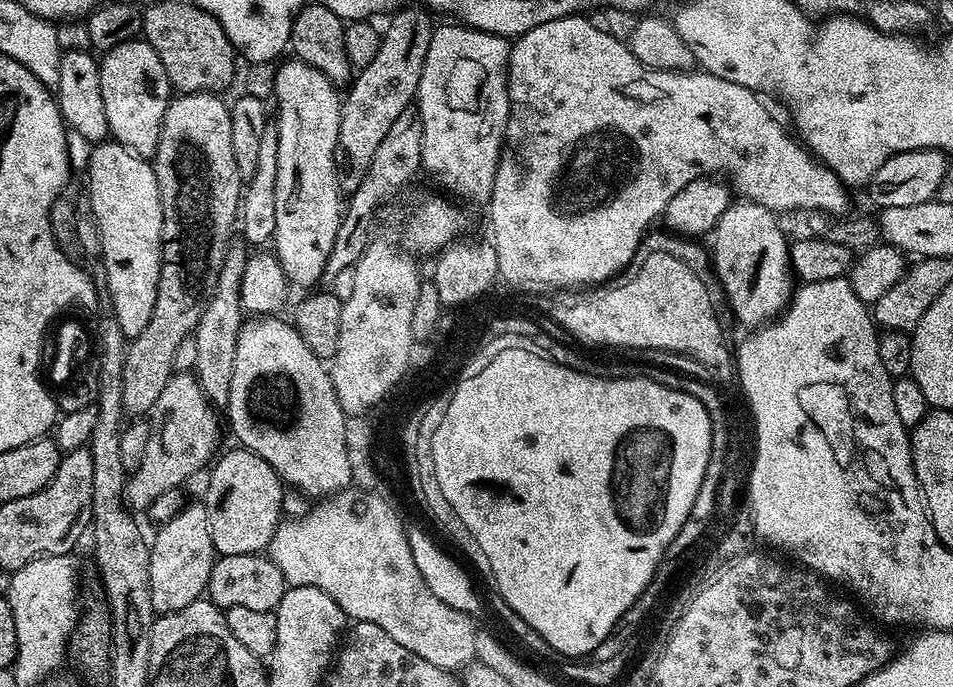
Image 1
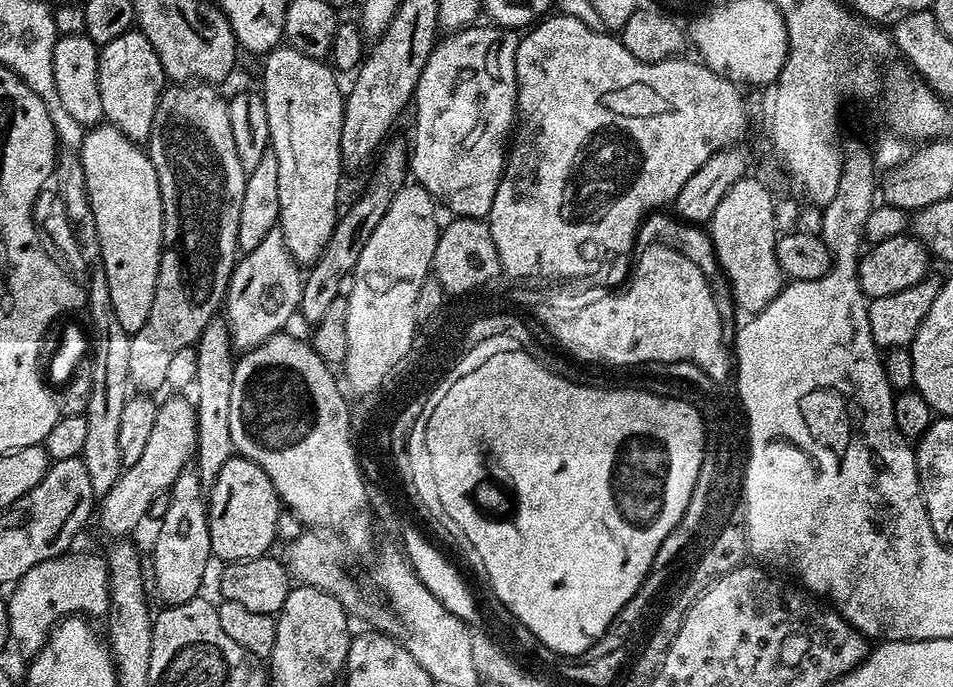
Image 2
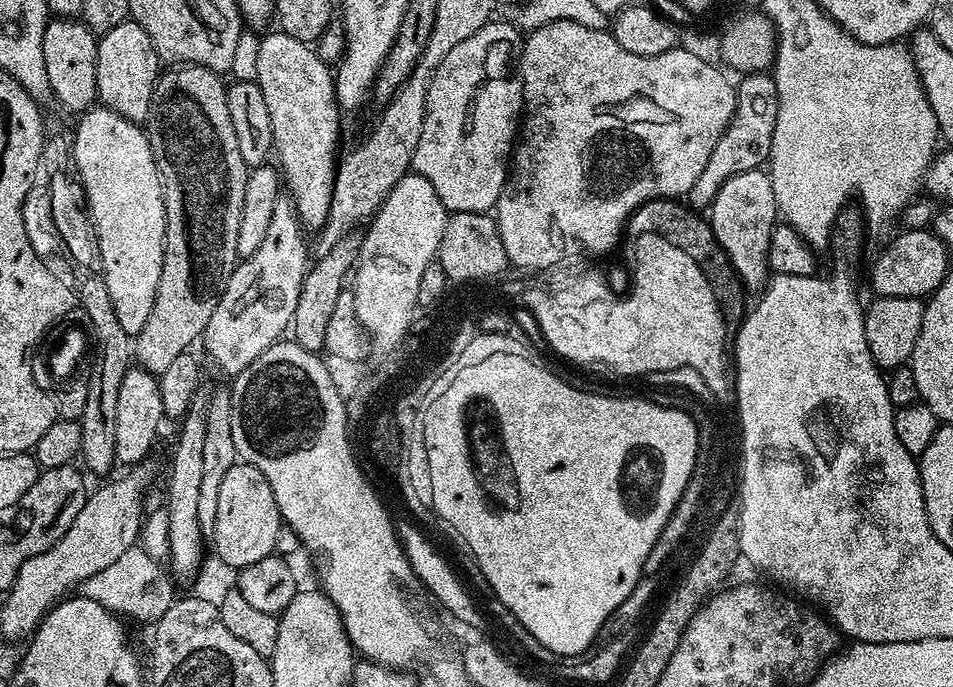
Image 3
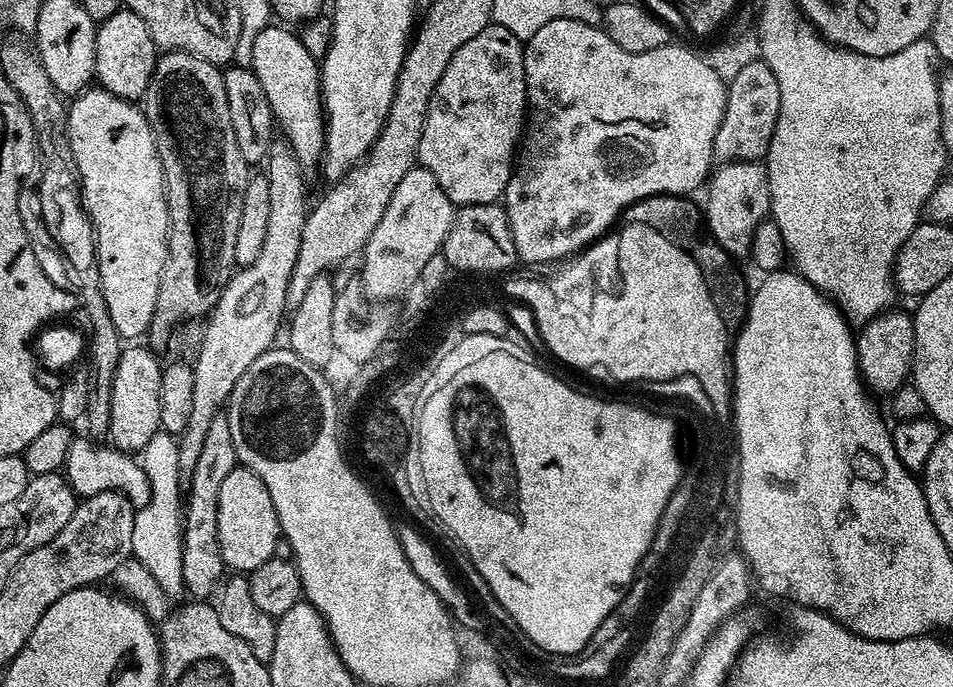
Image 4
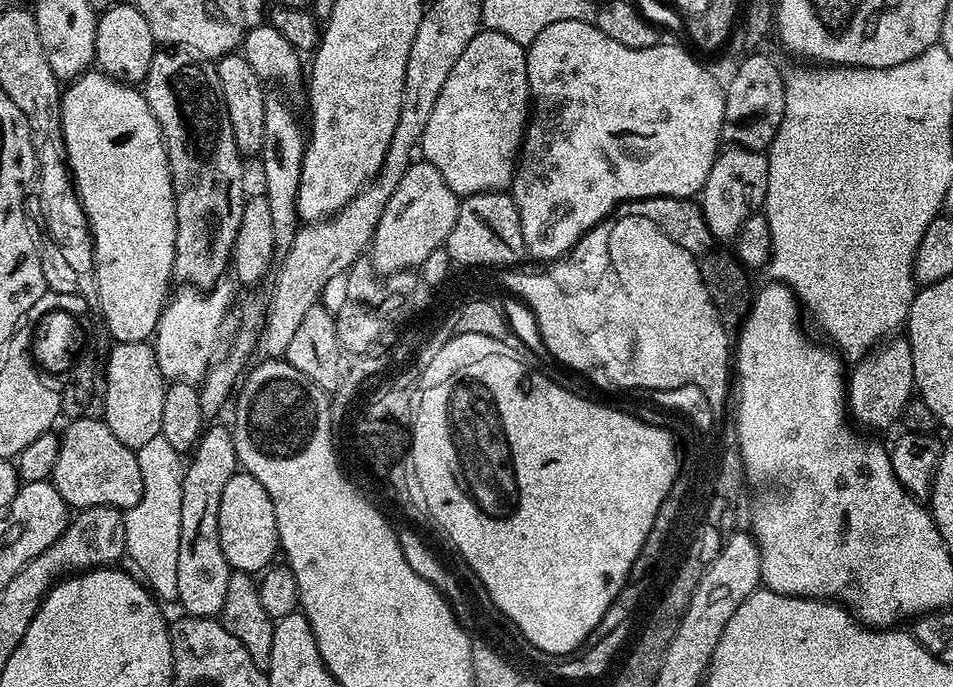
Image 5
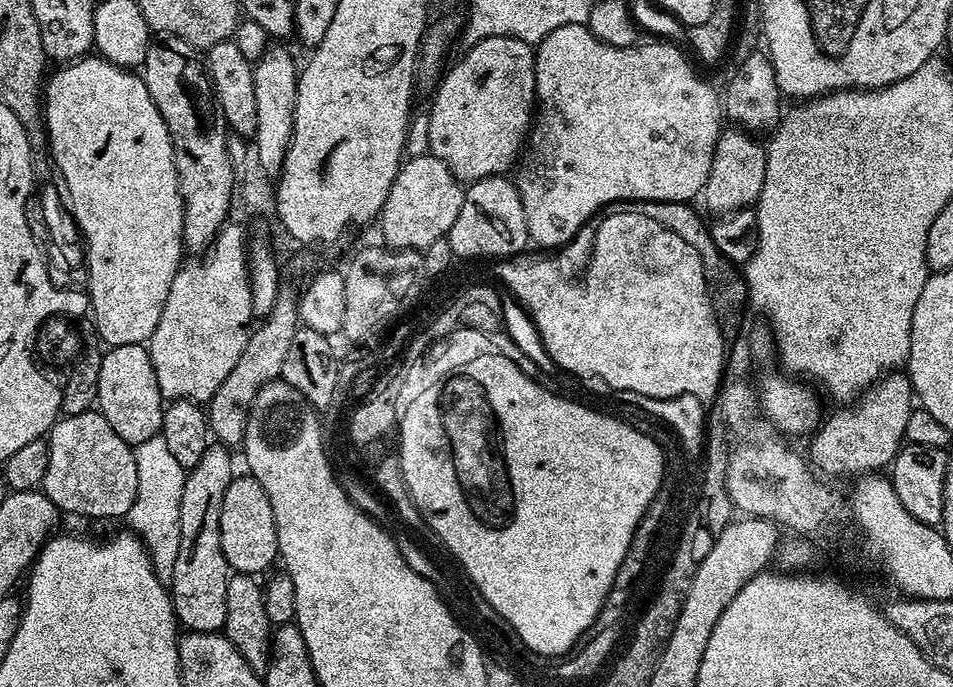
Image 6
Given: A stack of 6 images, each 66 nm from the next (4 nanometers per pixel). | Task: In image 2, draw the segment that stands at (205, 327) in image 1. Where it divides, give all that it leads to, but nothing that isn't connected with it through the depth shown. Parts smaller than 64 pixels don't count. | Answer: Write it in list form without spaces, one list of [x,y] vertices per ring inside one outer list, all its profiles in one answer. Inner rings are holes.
[[[217,318],[209,322],[206,330],[194,345],[198,358],[198,374],[194,385],[194,407],[196,409],[196,454],[194,467],[200,473],[200,481],[211,486],[218,478],[218,470],[234,454],[230,438],[230,393],[234,386],[234,370],[237,357],[234,355],[232,339],[228,333],[228,322]]]

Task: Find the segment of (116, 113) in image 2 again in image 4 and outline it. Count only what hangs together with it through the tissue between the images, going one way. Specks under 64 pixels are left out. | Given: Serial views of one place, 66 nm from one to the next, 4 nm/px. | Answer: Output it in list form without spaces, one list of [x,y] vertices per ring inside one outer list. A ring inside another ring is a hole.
[[[122,10],[118,14],[110,14],[110,18],[99,21],[96,30],[95,79],[105,92],[123,100],[139,101],[146,86],[150,86],[157,59],[158,49],[154,38],[150,38],[150,30],[146,30],[146,22],[142,22],[138,14]]]

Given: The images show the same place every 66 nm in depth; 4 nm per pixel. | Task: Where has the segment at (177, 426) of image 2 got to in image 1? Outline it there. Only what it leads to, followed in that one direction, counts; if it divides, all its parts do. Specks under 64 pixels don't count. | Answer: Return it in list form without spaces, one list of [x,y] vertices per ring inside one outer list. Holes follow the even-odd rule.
[[[176,374],[166,382],[166,390],[158,394],[158,402],[154,402],[150,413],[150,442],[146,442],[142,466],[138,466],[138,470],[129,475],[128,485],[124,488],[124,499],[133,513],[143,513],[154,502],[154,498],[158,498],[158,494],[166,494],[166,490],[184,486],[195,472],[203,473],[209,467],[210,461],[217,455],[216,443],[220,440],[220,424],[216,421],[216,412],[217,409],[200,389],[195,375]]]

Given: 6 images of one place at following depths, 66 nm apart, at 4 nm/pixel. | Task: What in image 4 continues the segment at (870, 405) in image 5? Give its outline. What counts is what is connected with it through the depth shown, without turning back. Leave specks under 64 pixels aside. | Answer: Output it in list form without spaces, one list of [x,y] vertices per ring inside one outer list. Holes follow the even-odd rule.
[[[896,311],[881,312],[879,316],[863,325],[856,336],[856,357],[860,377],[877,397],[891,397],[903,384],[909,383],[912,375],[912,359],[916,345],[914,322],[909,313]]]

